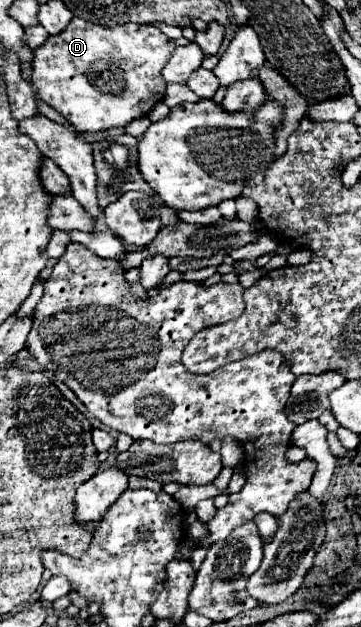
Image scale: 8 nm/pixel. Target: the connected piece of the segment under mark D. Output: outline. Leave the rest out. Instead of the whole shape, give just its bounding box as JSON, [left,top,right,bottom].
[32,17,174,133]

